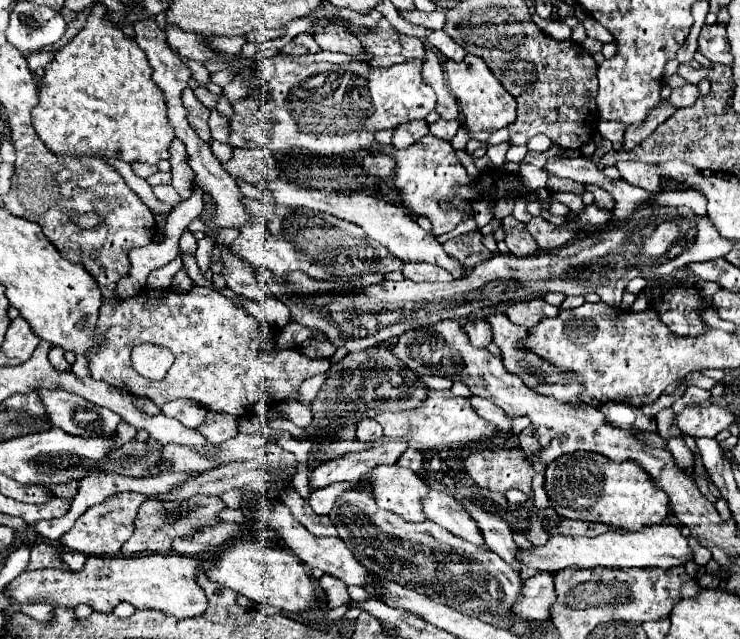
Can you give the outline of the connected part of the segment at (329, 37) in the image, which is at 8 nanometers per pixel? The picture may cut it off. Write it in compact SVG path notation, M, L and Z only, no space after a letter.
M327 24L327 26L315 26L317 34L315 40L323 50L331 50L331 52L343 52L343 54L351 54L351 56L361 56L365 54L361 42L357 38L351 38L347 34L347 30L343 30L341 26L335 24Z

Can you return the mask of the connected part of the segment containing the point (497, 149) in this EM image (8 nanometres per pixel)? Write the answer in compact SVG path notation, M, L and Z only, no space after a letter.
M503 142L503 144L497 144L497 146L489 146L487 148L487 156L491 158L491 162L495 164L495 168L501 168L505 164L505 154L509 150L509 142Z

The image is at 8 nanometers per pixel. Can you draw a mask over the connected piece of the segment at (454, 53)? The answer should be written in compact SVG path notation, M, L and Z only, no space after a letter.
M443 30L433 32L425 42L429 42L429 46L437 48L445 58L455 60L455 62L461 62L461 60L465 58L465 54L467 54L467 52L465 52L459 44L455 44L455 42L449 38L449 34L443 32Z

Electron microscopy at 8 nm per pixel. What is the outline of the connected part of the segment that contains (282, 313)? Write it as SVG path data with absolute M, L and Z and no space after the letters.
M265 298L265 304L259 306L265 322L269 322L271 326L277 326L277 328L283 328L289 324L289 308L287 304L279 302L279 300L273 300L273 298Z

